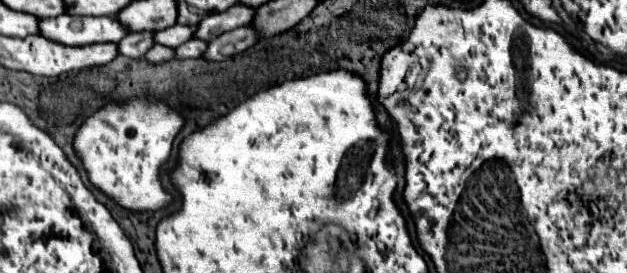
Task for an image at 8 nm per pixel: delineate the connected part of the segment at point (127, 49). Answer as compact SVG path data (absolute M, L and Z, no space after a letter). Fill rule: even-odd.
M140 31L140 33L128 33L120 43L118 43L118 51L126 57L132 59L140 59L146 55L146 51L150 47L154 47L156 43L152 43L152 35L154 31Z

